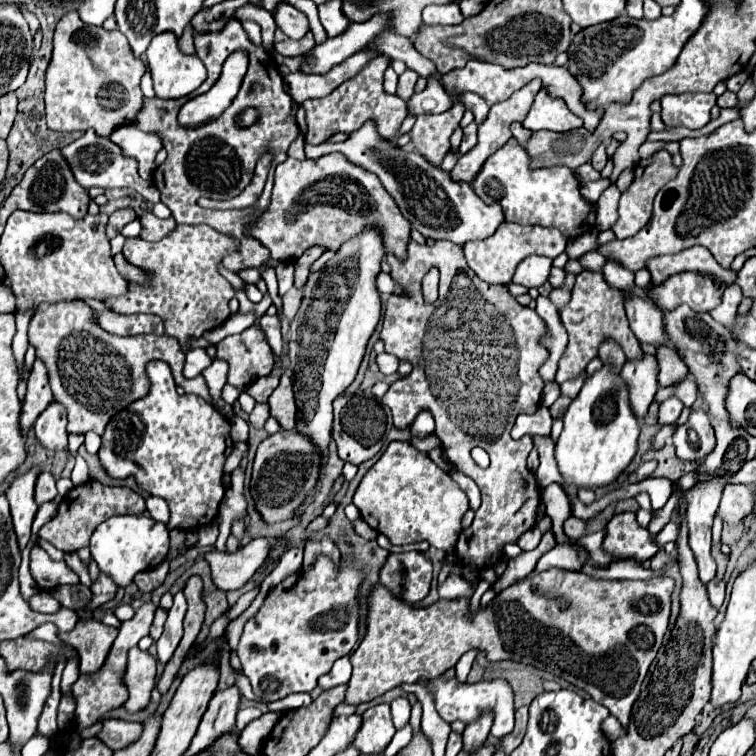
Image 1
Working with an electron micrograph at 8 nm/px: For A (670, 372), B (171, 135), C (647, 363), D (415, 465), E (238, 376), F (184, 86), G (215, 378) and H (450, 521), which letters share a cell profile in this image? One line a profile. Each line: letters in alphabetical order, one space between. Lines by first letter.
A
B
C
D H
E
F
G

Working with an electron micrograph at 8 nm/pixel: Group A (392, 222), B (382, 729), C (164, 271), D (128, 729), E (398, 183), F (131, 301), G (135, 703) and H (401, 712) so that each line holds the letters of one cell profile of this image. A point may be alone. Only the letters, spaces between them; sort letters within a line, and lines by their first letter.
A
B
C F
D
E
G
H

